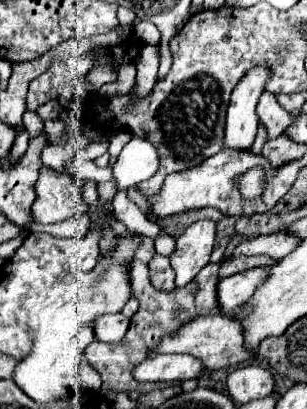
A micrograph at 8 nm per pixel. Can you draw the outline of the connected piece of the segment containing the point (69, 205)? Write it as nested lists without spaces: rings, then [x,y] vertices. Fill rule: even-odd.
[[[43,164],[35,194],[37,200],[31,208],[33,222],[53,224],[73,214],[87,212],[87,204],[81,200],[81,188],[77,188],[73,176],[65,170],[53,170]]]

